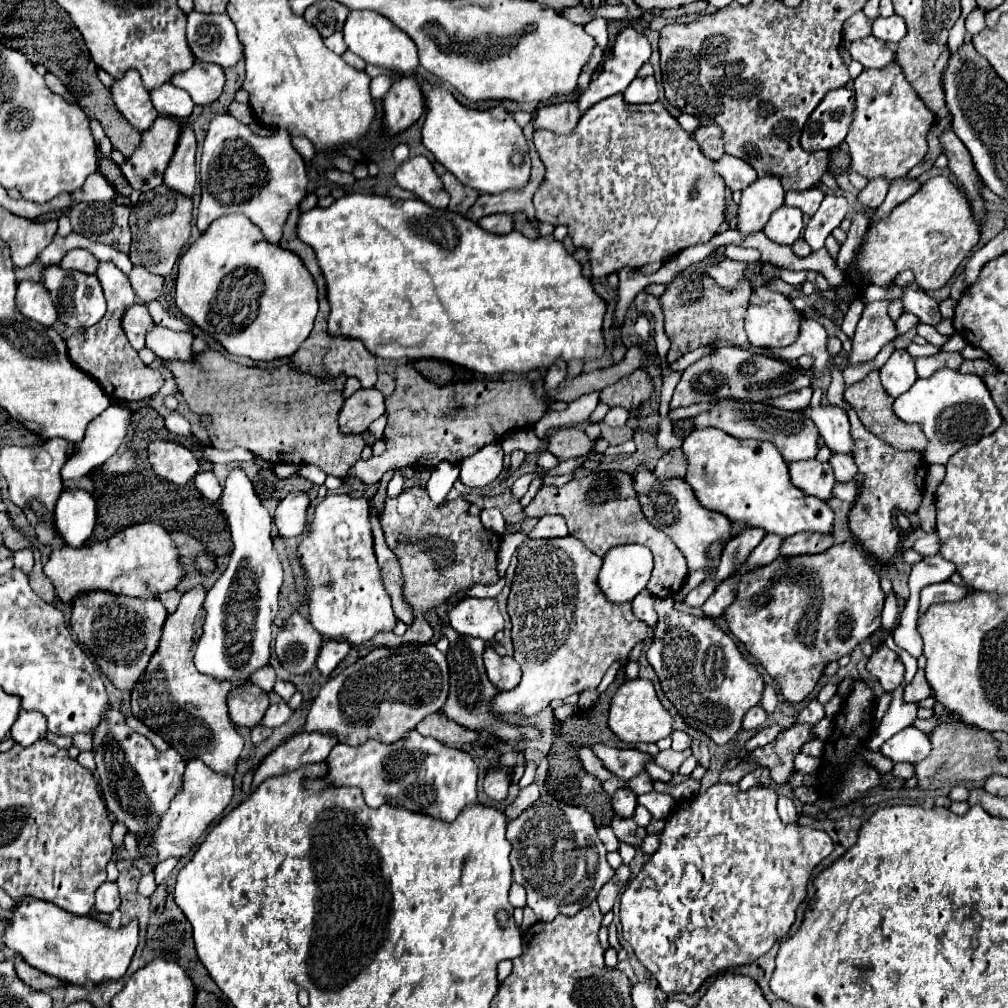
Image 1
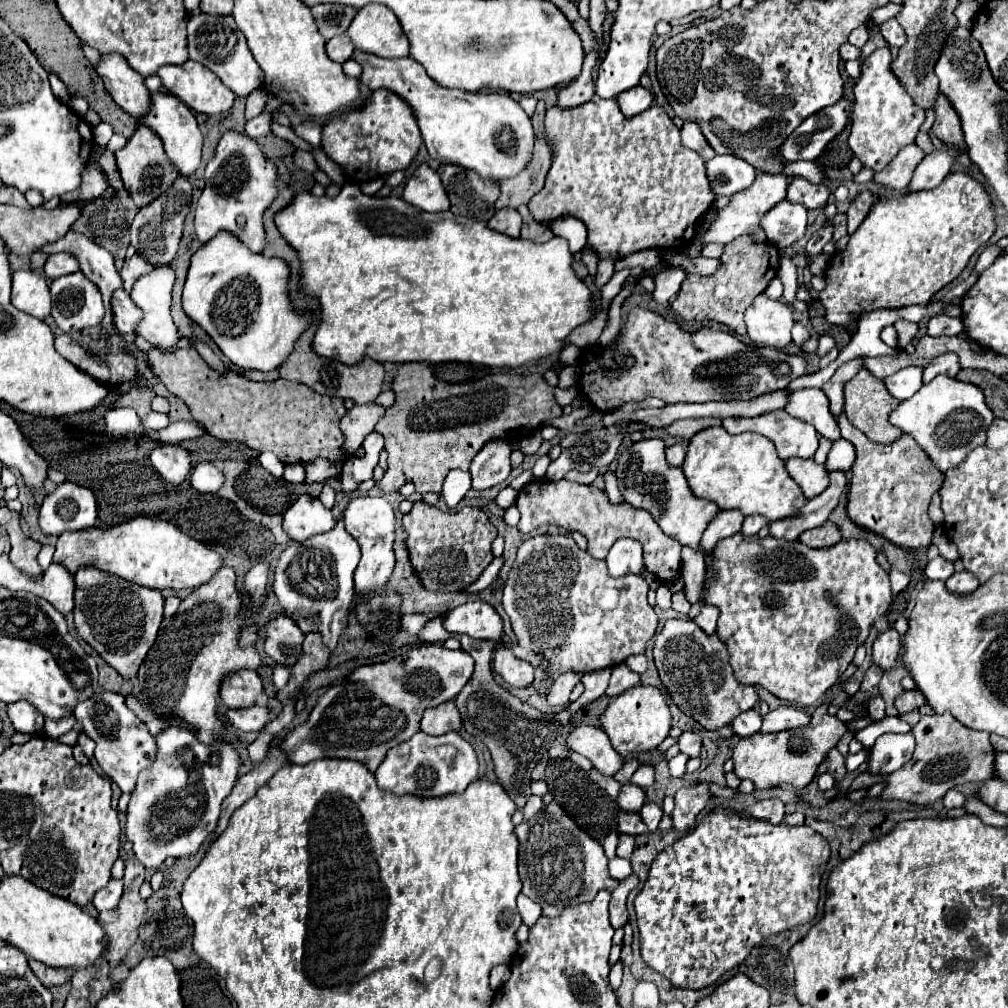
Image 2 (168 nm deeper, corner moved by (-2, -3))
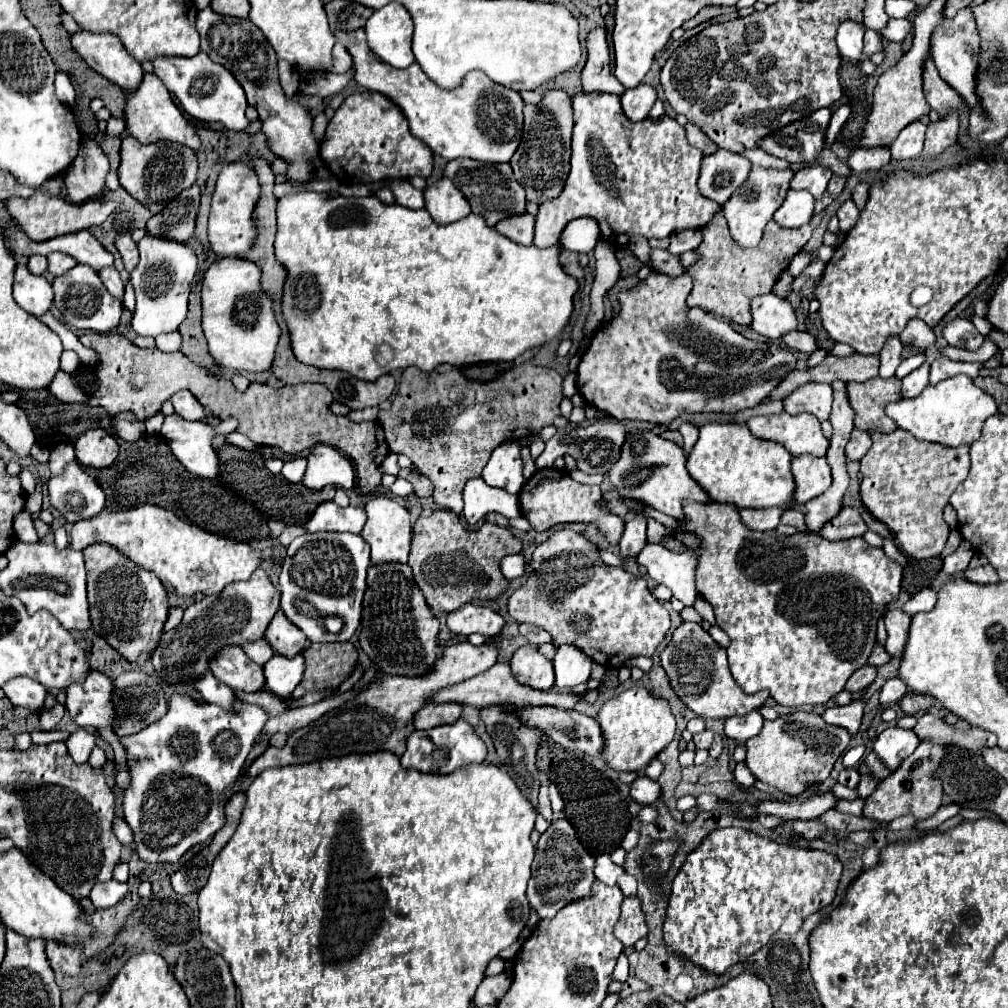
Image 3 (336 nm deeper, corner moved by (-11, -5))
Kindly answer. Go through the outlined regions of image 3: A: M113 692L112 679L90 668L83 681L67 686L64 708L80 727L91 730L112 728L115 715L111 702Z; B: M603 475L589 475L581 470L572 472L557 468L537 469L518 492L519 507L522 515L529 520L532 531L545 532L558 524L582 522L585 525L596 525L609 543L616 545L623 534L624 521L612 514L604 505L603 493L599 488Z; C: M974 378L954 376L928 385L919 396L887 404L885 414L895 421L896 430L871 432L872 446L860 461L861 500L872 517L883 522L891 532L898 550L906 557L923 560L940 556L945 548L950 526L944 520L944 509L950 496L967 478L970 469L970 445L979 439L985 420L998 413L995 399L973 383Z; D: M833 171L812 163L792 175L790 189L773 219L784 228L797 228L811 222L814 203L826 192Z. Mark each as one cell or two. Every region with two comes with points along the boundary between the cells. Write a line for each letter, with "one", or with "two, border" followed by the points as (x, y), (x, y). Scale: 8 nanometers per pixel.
A: one
B: two, border (567, 473), (577, 481), (598, 485)
C: two, border (897, 429), (904, 429), (920, 440), (951, 446), (959, 445), (962, 442), (969, 445)
D: two, border (790, 189), (806, 189), (815, 199)

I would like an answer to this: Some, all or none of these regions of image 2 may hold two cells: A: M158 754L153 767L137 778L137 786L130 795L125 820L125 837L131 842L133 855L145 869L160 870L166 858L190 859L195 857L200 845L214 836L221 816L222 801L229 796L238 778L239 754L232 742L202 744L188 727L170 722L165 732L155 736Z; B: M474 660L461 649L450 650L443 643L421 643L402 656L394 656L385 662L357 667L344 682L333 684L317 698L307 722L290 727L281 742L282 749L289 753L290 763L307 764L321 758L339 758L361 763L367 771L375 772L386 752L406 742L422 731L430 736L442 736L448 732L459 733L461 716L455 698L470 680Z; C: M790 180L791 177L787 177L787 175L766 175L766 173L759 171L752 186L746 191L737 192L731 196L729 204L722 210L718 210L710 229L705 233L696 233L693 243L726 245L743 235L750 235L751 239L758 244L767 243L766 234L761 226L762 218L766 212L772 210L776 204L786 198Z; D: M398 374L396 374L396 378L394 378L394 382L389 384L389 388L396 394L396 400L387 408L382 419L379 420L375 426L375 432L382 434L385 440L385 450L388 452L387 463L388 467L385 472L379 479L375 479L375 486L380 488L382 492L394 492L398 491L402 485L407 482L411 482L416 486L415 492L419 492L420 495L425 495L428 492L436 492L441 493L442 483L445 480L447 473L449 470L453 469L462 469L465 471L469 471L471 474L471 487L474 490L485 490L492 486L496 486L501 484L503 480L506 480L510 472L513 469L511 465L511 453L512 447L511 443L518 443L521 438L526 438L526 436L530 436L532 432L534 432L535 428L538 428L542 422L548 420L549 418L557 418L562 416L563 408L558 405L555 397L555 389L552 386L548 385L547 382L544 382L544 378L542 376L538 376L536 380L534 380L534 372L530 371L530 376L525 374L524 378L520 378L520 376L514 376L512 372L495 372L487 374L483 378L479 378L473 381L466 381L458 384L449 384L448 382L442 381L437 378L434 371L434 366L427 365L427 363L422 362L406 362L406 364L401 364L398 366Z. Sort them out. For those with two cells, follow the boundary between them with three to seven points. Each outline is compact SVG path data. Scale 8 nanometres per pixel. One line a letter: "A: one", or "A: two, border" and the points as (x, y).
A: one
B: two, border (454, 699), (452, 698), (434, 707), (428, 707), (421, 716), (419, 722), (420, 730)
C: one
D: two, border (510, 443), (502, 439), (490, 440), (472, 458), (468, 467), (469, 470)

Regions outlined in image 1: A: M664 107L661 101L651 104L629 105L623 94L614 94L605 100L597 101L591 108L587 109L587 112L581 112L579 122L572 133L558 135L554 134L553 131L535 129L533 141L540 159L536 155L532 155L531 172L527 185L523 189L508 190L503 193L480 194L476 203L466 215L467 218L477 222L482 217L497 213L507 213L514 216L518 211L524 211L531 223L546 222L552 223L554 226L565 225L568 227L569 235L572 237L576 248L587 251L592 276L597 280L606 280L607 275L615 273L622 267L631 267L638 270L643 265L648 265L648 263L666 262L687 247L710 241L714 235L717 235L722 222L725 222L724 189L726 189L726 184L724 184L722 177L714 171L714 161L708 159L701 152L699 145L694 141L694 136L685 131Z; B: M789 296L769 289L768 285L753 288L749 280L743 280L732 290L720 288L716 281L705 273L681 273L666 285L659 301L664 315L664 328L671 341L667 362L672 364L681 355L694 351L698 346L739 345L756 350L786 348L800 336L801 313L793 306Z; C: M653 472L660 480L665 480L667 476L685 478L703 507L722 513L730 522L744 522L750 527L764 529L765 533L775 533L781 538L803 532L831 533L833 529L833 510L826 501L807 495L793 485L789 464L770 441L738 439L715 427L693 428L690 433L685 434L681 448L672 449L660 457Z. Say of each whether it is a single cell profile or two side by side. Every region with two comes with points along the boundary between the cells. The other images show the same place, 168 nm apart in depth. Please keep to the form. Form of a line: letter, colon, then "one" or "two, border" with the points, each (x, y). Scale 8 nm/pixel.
A: two, border (540, 158), (544, 167), (543, 179), (532, 196), (535, 217), (539, 221)
B: two, border (753, 288), (743, 314), (744, 331), (748, 346)
C: two, border (681, 447), (686, 460), (685, 477)

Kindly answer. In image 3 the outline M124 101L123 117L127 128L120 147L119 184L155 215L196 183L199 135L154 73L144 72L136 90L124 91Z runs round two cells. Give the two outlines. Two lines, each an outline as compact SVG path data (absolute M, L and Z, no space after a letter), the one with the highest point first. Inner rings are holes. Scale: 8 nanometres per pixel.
M143 73L143 78L133 91L124 91L123 117L125 120L126 134L135 138L141 144L153 144L160 140L168 140L176 144L184 144L199 151L200 139L196 128L184 116L178 103L174 101L166 86L154 73Z
M125 133L120 147L117 176L121 187L155 215L163 210L168 202L179 197L183 190L188 190L193 183L196 183L198 159L194 150L187 145L168 140L145 145Z

